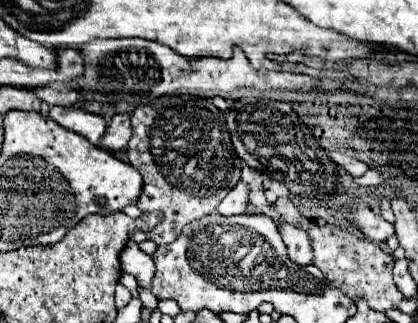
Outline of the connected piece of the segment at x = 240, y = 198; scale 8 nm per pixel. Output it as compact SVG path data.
M238 183L218 205L220 215L240 215L250 205L250 187L246 183Z

